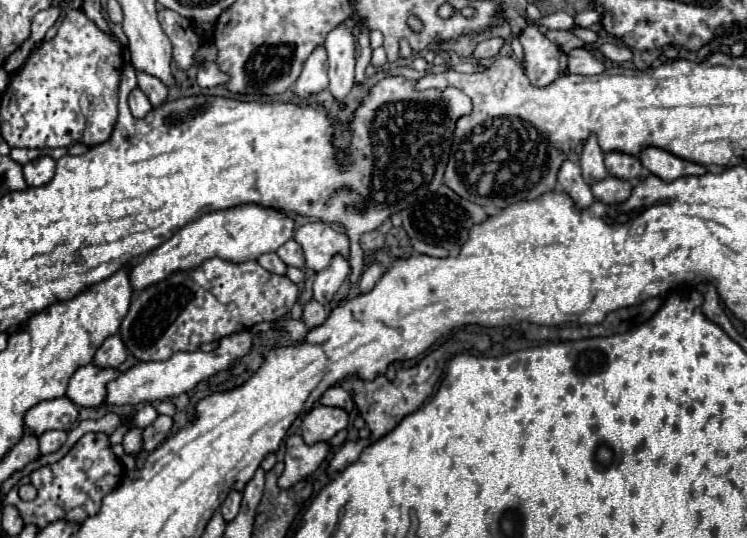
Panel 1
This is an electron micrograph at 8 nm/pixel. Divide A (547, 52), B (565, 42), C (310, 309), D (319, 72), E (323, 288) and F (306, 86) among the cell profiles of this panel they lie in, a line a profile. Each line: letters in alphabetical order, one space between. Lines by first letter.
A
B
C
D F
E

